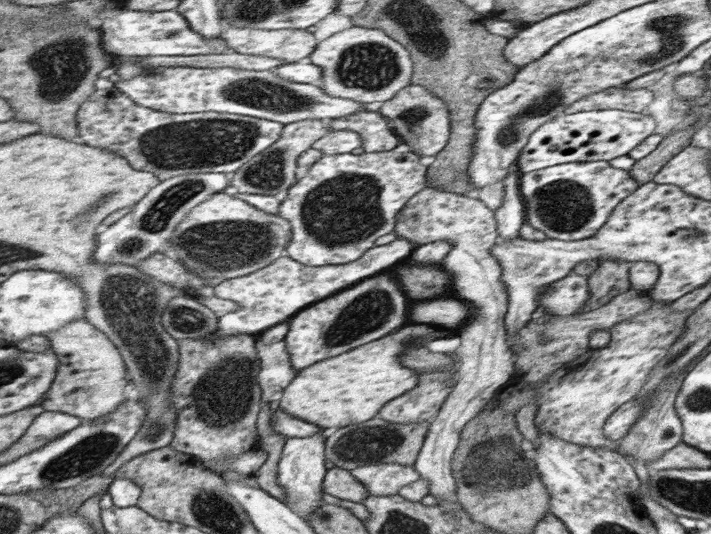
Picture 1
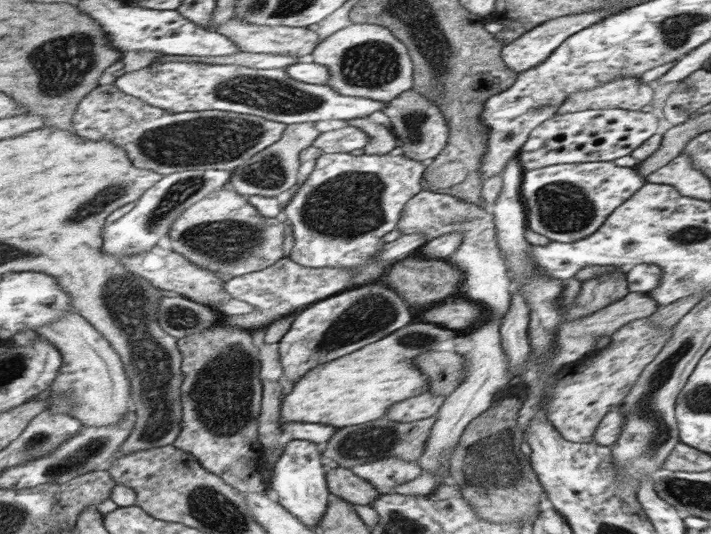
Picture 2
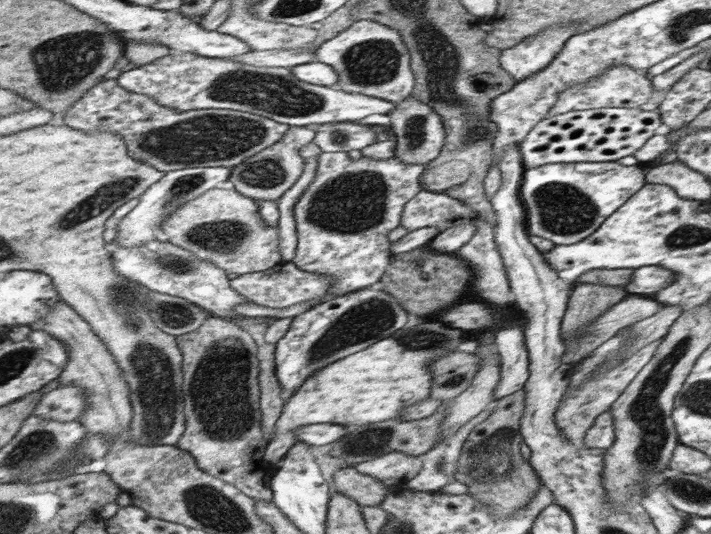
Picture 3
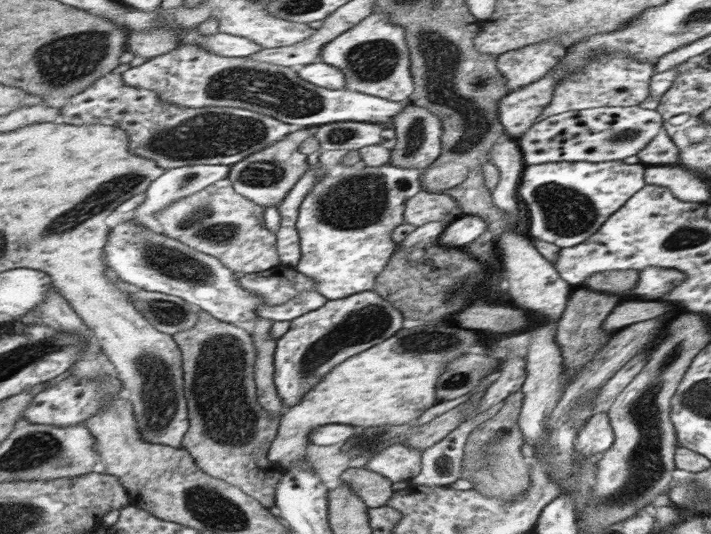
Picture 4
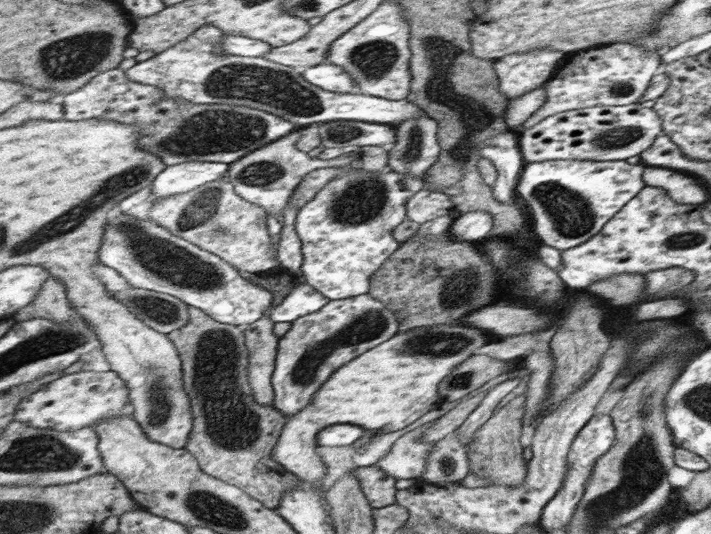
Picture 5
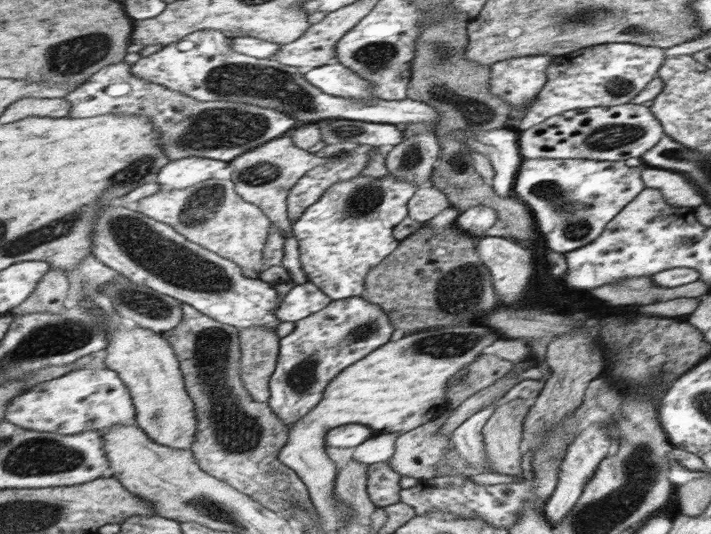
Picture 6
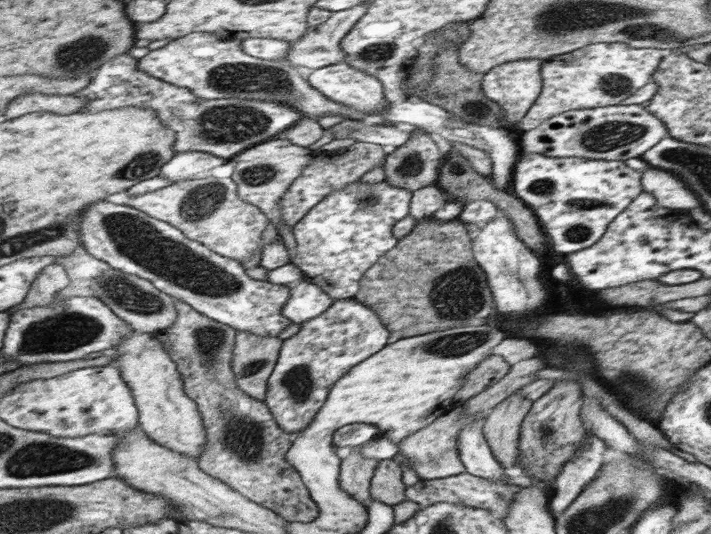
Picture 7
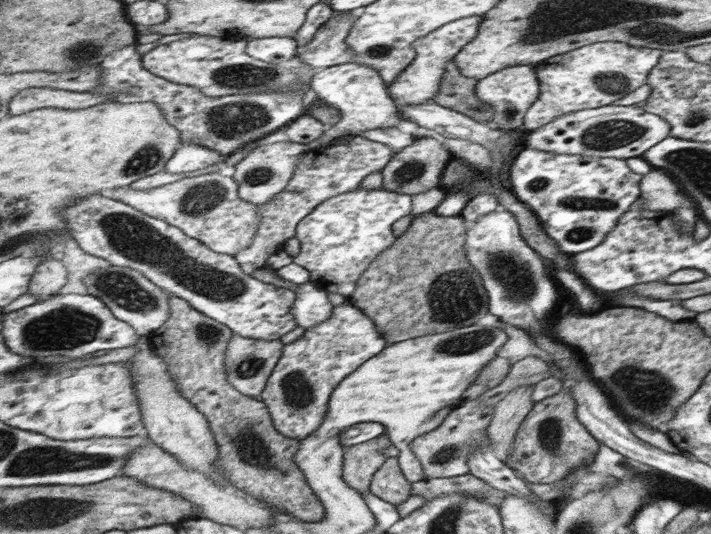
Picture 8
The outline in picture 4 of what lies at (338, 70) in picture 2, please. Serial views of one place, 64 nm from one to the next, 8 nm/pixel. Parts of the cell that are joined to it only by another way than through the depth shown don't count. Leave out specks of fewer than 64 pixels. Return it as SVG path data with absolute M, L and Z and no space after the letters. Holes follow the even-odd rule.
M373 12L328 42L320 52L320 61L339 68L345 74L345 88L348 90L398 102L407 102L412 97L415 84L408 56L407 33L402 25L390 20L388 13Z

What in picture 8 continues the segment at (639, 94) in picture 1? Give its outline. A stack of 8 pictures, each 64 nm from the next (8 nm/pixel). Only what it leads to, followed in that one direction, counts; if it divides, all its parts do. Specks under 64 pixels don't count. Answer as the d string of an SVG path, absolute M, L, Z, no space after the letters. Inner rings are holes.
M602 41L537 63L540 98L526 111L524 129L532 131L559 116L612 105L629 92L644 87L650 72L660 62L660 49L634 48L622 41Z

